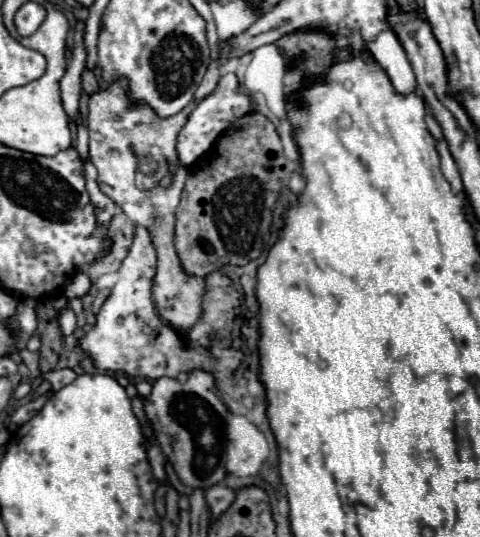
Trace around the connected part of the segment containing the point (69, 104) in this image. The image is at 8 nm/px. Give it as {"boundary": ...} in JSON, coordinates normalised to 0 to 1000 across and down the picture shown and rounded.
{"boundary":[[[165,39],[154,52],[154,99],[150,99],[150,117],[138,132],[138,140],[125,151],[129,166],[129,196],[146,222],[154,225],[154,214],[163,214],[163,184],[167,184],[167,143],[179,121],[179,95],[171,88],[175,71],[177,41]]]}

